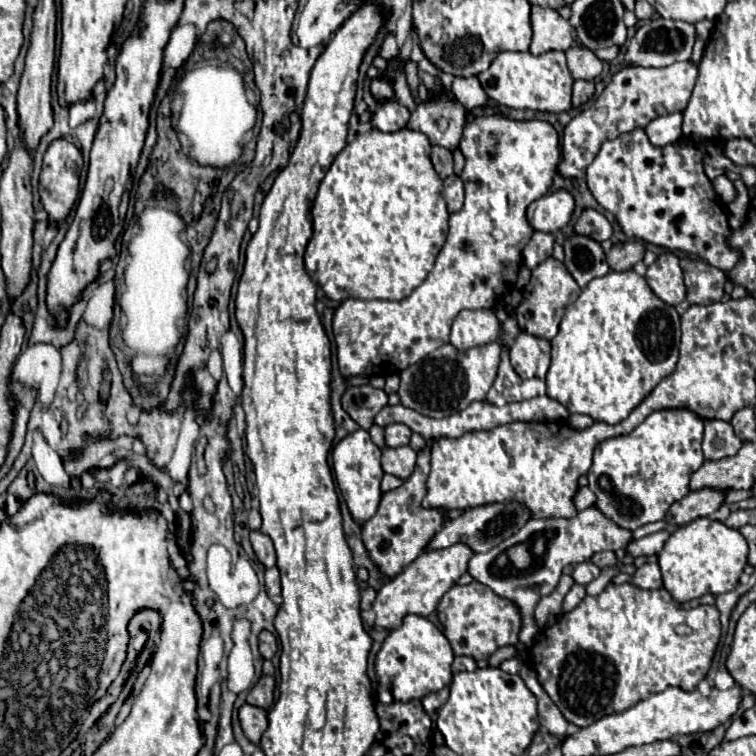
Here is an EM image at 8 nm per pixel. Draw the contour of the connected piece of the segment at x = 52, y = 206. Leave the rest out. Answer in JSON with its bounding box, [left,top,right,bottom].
[40,138,82,226]

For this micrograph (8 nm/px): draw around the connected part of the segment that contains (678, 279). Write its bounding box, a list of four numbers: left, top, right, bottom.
[646,252,686,306]

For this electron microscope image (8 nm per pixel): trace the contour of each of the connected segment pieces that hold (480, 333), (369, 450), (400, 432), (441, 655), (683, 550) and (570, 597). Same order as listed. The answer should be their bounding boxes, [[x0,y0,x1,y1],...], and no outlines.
[[450,310,500,350],[332,430,384,526],[384,424,410,448],[376,614,454,702],[658,518,748,604],[564,584,586,612]]

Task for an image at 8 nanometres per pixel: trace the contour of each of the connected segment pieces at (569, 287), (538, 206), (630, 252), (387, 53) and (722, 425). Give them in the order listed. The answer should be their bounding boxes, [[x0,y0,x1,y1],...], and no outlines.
[[516,258,580,340],[526,190,574,232],[606,240,646,272],[382,34,398,58],[702,420,742,460]]

